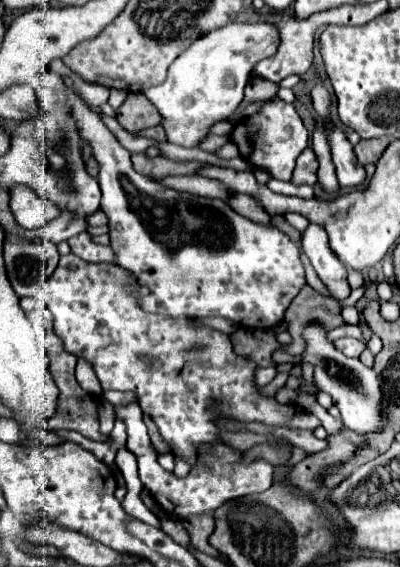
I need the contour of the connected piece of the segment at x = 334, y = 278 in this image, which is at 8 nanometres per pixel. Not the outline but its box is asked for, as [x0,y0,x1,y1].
[302,224,352,300]

